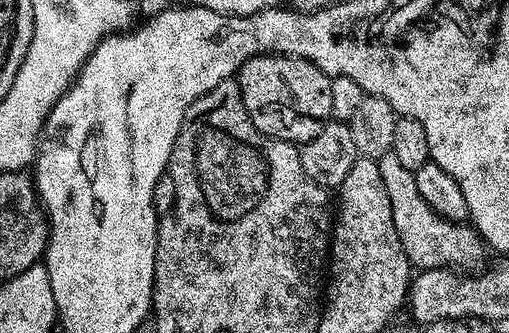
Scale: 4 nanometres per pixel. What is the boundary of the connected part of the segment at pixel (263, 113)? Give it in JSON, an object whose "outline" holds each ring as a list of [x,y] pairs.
{"outline":[[[252,55],[249,61],[238,64],[237,70],[241,101],[261,133],[302,145],[332,122],[332,76],[317,69],[317,65],[294,55]]]}

